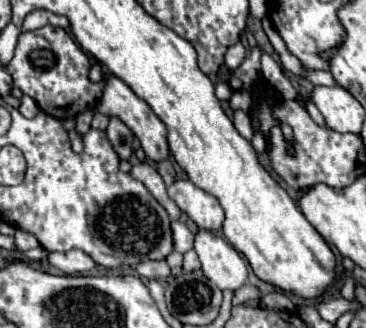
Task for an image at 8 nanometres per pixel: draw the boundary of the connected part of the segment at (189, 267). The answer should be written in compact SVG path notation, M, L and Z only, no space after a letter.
M189 250L183 256L185 256L185 260L183 260L183 272L193 272L193 270L199 270L201 268L195 250Z

